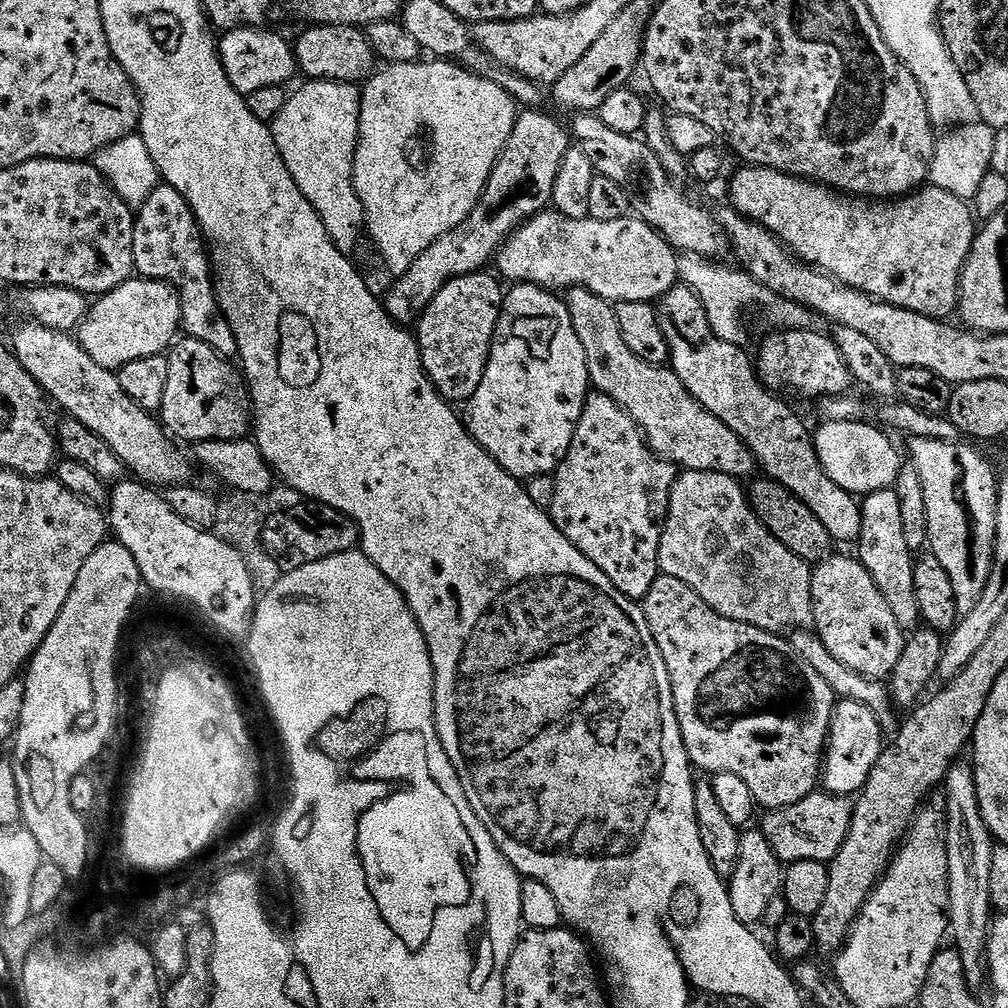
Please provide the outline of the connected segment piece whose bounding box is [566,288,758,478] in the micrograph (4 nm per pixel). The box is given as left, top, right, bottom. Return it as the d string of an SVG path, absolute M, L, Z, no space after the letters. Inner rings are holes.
M570 288L566 292L566 303L570 310L570 322L574 326L574 334L586 354L586 366L588 367L588 379L591 387L599 395L609 396L619 406L640 430L640 435L645 444L651 448L653 454L662 460L668 460L675 464L677 469L689 472L717 472L737 478L751 477L757 471L758 465L752 452L714 414L710 414L699 402L692 397L682 386L678 374L671 367L657 367L654 364L642 362L622 342L622 334L618 330L618 318L615 307L609 301L598 298L585 288Z

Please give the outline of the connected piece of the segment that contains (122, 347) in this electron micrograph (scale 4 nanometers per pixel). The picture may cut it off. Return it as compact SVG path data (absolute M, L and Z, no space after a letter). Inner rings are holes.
M133 278L89 307L79 326L78 339L98 366L119 370L138 359L165 355L180 331L180 295L176 289L163 280Z

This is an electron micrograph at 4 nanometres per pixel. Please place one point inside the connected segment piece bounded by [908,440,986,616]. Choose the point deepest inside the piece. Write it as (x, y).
(941, 464)

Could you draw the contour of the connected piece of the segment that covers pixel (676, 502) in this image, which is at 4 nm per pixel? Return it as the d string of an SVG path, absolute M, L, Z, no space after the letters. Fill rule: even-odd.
M673 492L668 495L668 514L664 517L662 531L660 534L660 549L658 550L660 559L660 571L670 578L678 578L678 582L686 582L690 590L694 590L703 598L704 602L711 606L717 614L730 618L734 622L749 624L755 628L761 628L764 632L773 634L783 634L789 630L804 630L812 624L812 574L813 569L809 561L798 558L790 550L782 546L768 531L762 526L760 519L752 512L752 507L748 503L746 496L675 496Z

